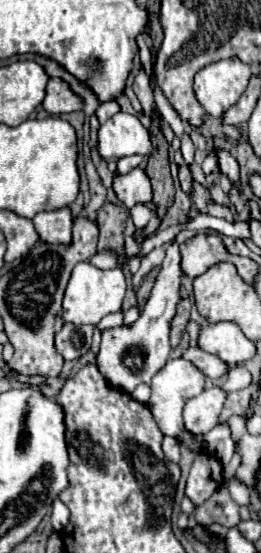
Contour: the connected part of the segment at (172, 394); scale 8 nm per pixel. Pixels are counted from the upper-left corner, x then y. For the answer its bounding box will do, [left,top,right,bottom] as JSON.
[148,358,206,438]

